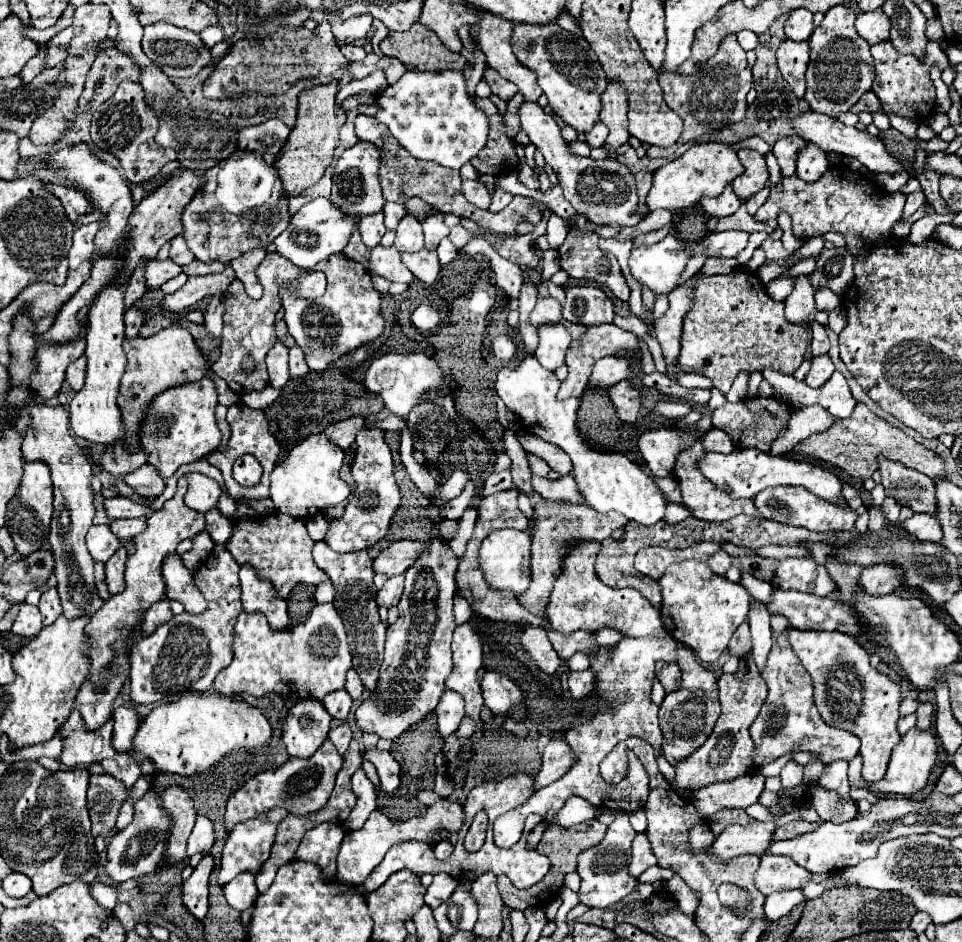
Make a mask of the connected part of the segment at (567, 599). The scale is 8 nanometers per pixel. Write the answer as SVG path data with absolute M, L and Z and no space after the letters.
M581 539L581 541L575 541L567 555L563 557L561 561L561 575L559 579L555 581L555 589L551 593L551 599L547 603L547 617L551 621L551 627L559 633L573 633L577 629L585 629L585 631L595 631L595 625L599 627L611 627L611 629L617 629L621 631L623 635L627 637L645 637L645 635L655 635L655 637L663 637L665 635L665 627L661 623L661 615L659 611L635 589L611 589L607 585L603 585L599 579L597 579L597 573L595 573L595 557L599 555L601 551L601 543L597 541L591 541L591 539Z

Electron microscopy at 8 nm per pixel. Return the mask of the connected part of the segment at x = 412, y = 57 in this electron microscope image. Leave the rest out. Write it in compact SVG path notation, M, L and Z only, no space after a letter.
M419 23L411 31L391 33L381 41L381 51L387 57L397 57L411 71L463 71L467 67L467 59L461 53L449 51L433 31Z

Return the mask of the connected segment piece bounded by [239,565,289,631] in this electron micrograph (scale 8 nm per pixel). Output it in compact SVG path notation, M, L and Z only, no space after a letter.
M243 565L239 570L241 579L241 601L245 611L261 611L267 617L271 631L283 631L289 627L287 601L279 599L267 579L259 579L251 566Z

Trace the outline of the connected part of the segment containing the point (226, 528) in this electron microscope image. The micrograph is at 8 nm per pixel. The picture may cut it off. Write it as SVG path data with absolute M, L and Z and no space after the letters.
M217 509L207 511L207 513L205 513L205 519L207 519L205 531L211 535L213 543L225 545L227 539L231 537L231 533L233 533L233 523L231 523L227 517L223 517Z

